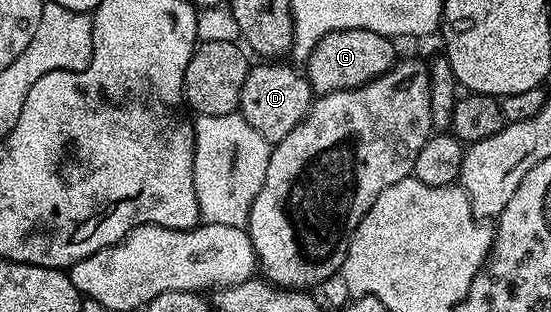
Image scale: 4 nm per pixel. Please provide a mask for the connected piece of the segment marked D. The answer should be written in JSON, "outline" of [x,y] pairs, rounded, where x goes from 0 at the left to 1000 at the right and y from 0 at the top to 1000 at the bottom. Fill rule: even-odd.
{"outline":[[[512,202],[468,205],[475,208],[463,205],[443,253],[432,356],[450,394],[450,407],[472,420],[472,433],[479,433],[483,452],[503,458],[552,385],[557,356],[574,321],[574,301],[543,224],[539,234],[519,208],[505,208]]]}

